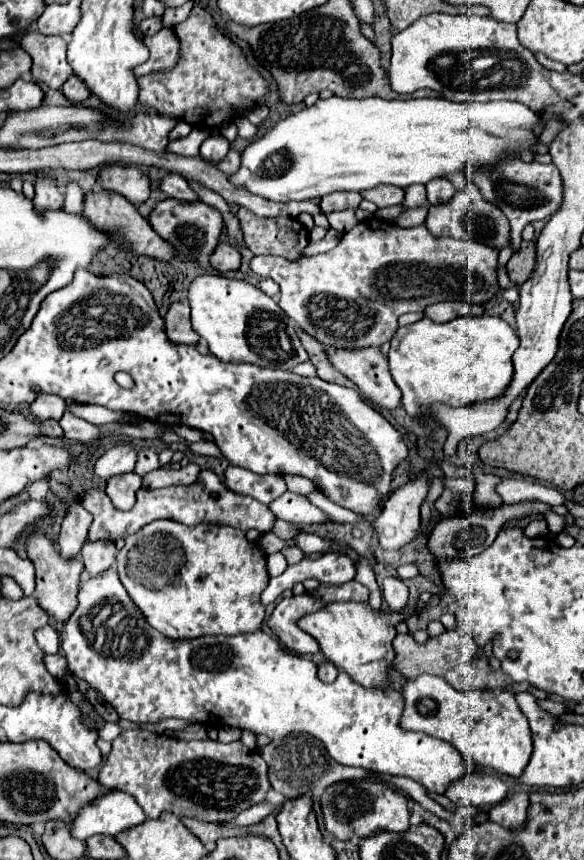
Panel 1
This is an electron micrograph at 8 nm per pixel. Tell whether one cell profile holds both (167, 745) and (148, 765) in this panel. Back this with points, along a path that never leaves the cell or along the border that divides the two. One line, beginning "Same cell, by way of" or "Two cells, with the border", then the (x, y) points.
Same cell, by way of (148, 766)

